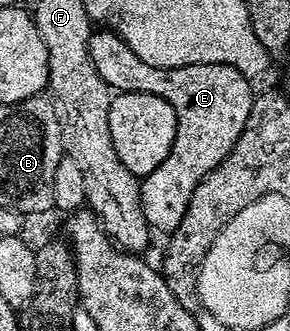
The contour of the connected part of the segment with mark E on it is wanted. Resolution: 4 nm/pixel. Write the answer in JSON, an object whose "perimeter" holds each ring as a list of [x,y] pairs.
{"perimeter":[[[99,28],[92,33],[89,40],[89,56],[93,60],[93,68],[97,68],[101,80],[105,80],[105,84],[110,86],[112,91],[149,92],[153,96],[161,96],[173,108],[177,116],[177,132],[173,140],[173,148],[169,156],[165,156],[165,160],[161,160],[161,164],[153,168],[153,172],[149,172],[141,179],[139,191],[141,192],[141,212],[145,212],[147,225],[156,231],[176,230],[185,216],[185,208],[189,208],[189,200],[197,184],[205,180],[205,176],[209,176],[209,172],[213,172],[213,168],[217,168],[217,164],[221,164],[221,160],[225,160],[229,152],[233,152],[249,120],[251,105],[255,103],[255,94],[253,89],[251,90],[252,79],[246,74],[237,72],[237,68],[229,64],[193,64],[168,70],[157,68],[153,64],[145,64],[145,60],[141,60],[141,56],[137,56],[137,52],[129,48],[125,39],[120,38],[111,28]]]}

